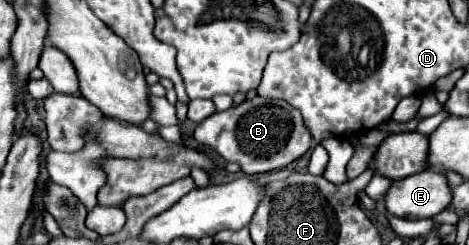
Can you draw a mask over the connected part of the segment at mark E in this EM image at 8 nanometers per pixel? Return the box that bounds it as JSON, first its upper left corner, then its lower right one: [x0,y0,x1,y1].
[384,168,452,218]

